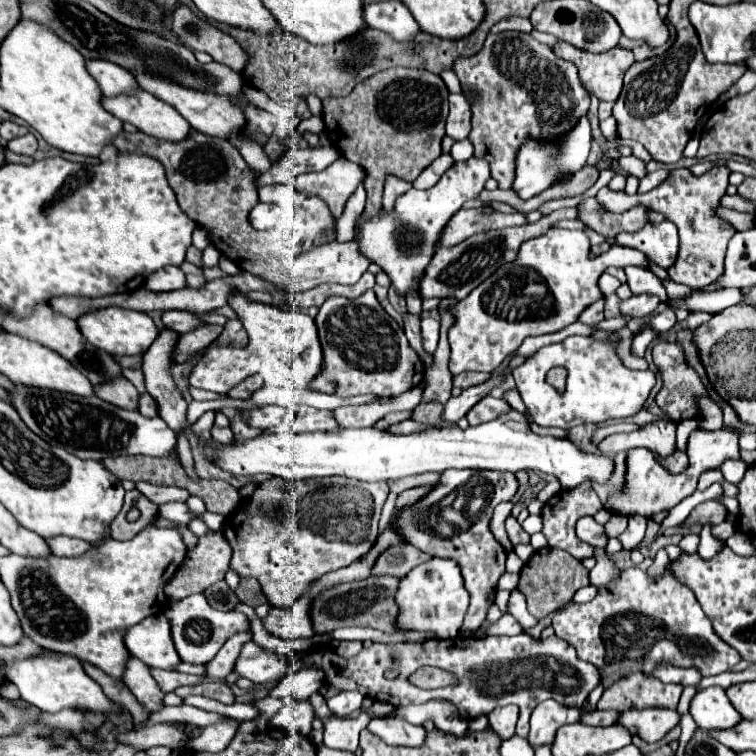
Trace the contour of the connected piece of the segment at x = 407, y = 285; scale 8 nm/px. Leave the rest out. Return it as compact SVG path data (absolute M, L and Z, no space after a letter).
M469 158L465 162L455 162L433 188L411 188L409 192L397 196L393 210L381 210L371 218L359 214L355 218L355 242L359 244L359 252L373 264L381 266L381 270L391 278L391 286L399 296L407 298L411 292L419 294L419 278L433 260L447 222L467 200L475 200L479 196L489 178L489 162Z

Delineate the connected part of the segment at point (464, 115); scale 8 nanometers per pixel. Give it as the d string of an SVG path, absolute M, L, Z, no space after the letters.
M451 94L449 96L449 116L447 116L447 134L455 140L469 138L471 130L471 106L467 104L463 94Z

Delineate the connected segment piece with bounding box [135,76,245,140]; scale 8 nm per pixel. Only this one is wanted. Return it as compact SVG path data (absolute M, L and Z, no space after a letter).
M135 76L139 86L159 100L165 100L171 104L189 124L193 130L207 134L207 136L217 136L231 140L235 132L241 132L245 126L245 116L241 116L239 108L233 108L233 100L225 100L225 96L209 96L207 92L193 92L189 88L181 88L169 80L157 80L157 76Z

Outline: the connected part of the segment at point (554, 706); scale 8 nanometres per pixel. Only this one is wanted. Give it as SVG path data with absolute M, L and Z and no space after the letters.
M545 700L531 714L531 730L527 736L529 744L533 748L551 744L557 728L561 728L565 724L575 724L579 720L581 712L583 710L577 710L577 708L565 708L565 706L557 704L555 700Z

